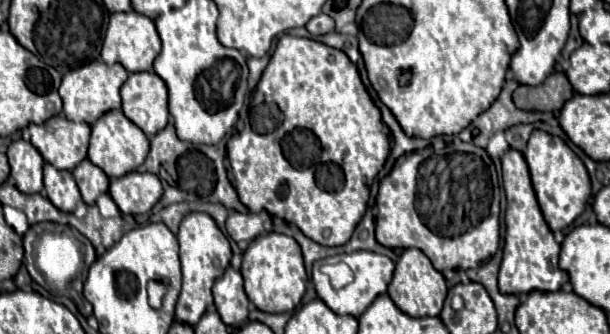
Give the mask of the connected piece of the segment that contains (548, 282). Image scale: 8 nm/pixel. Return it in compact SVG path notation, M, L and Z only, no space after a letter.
M510 148L502 156L502 184L506 192L506 238L504 258L498 272L498 290L502 294L528 294L528 292L556 292L568 282L568 274L558 266L560 246L556 244L534 194L528 164L522 152Z

